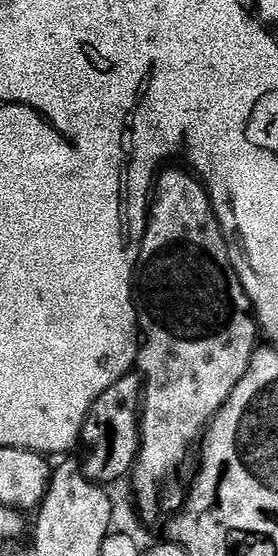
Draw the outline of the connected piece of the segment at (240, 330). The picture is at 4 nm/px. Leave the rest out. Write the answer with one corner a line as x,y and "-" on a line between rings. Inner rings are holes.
164,169
159,172
150,196
148,224
134,272
138,332
134,367
142,384
142,398
140,451
136,454
130,480
136,494
136,507
148,523
159,517
160,503
168,513
180,510
182,487
180,491
176,474
183,469
188,454
191,451
193,454
212,418
236,388
252,360
252,352
258,347
258,324
250,310
248,294
232,268
228,244
212,212
212,197
195,174
184,171

